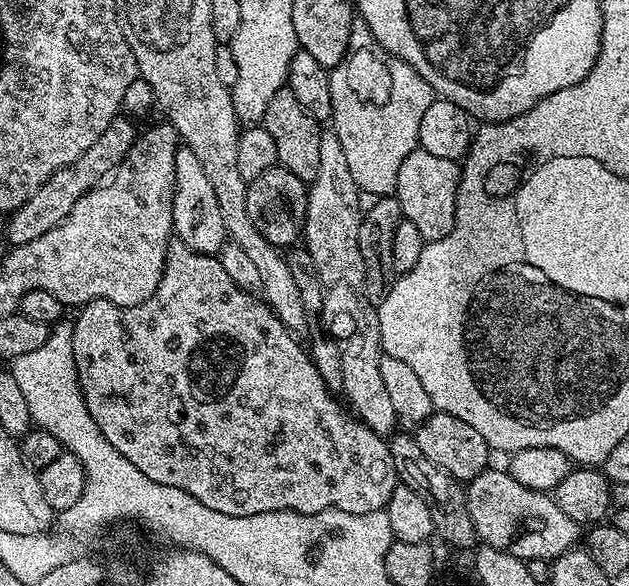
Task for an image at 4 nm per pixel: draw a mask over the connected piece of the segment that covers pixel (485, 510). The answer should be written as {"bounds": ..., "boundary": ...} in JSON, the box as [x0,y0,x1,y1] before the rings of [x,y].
{"bounds":[466,469,581,560],"boundary":[[[485,469],[475,479],[466,483],[467,511],[473,520],[473,528],[478,539],[495,549],[506,550],[515,557],[524,560],[531,558],[547,558],[554,560],[560,558],[566,550],[578,547],[581,542],[580,523],[569,520],[561,508],[557,508],[554,497],[550,493],[541,490],[530,490],[525,484],[517,484],[513,476],[506,469]]]}

